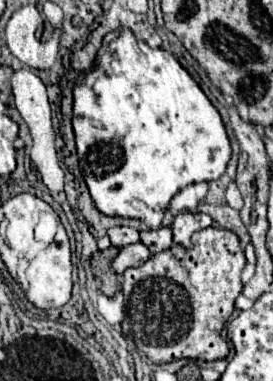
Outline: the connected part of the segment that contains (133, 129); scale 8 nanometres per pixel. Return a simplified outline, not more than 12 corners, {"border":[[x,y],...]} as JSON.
{"border":[[130,30],[76,84],[104,216],[218,180],[230,142],[178,64]]}

